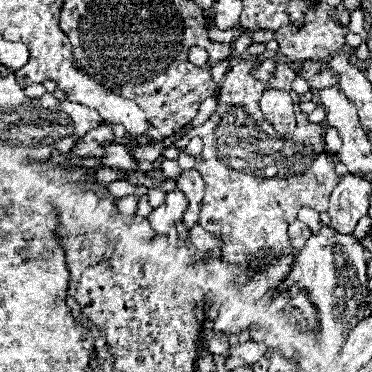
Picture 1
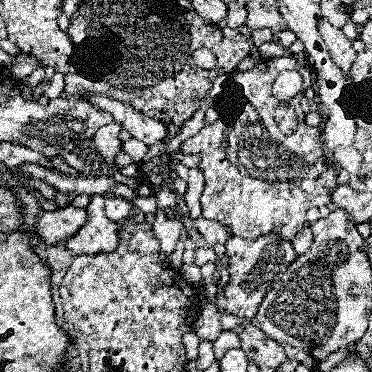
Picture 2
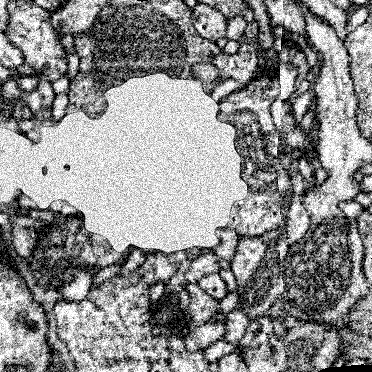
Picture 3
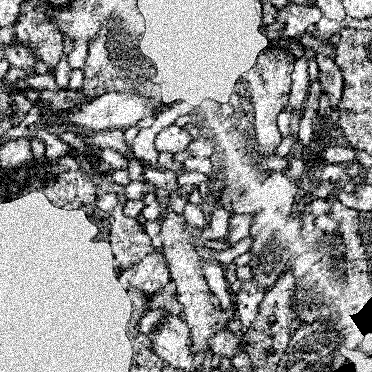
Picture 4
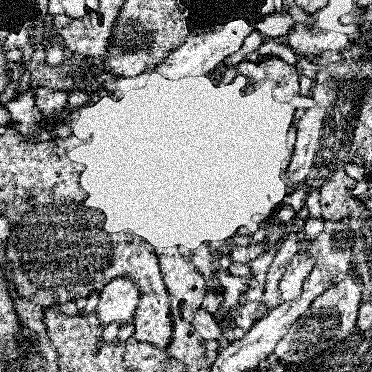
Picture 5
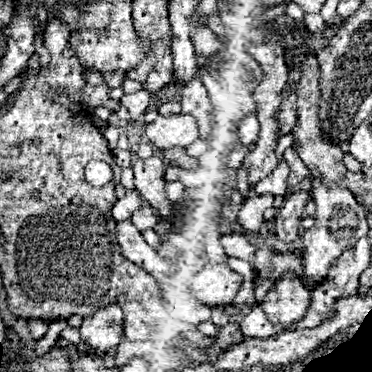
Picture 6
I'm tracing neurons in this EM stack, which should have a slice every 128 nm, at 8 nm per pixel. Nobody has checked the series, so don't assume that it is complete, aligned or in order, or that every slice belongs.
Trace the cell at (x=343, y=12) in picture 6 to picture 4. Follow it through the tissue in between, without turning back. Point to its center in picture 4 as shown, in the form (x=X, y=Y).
(x=363, y=5)

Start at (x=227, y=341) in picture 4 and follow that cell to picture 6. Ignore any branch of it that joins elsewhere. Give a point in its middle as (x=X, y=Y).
(x=193, y=313)

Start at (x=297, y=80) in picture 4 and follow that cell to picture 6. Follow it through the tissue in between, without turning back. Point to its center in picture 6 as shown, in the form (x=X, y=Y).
(x=277, y=184)

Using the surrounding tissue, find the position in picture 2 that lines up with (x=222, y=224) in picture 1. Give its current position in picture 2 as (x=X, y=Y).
(x=229, y=229)

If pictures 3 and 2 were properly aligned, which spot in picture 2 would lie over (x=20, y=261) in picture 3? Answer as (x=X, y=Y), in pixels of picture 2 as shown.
(x=20, y=245)

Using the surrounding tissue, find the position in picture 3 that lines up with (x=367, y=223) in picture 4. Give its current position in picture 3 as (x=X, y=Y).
(x=371, y=213)

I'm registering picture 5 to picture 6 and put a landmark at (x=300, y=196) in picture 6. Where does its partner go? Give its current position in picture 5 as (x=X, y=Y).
(x=299, y=203)

